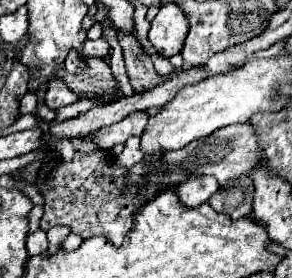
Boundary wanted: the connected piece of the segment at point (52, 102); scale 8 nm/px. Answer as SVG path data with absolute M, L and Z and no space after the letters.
M60 78L50 80L50 88L46 92L46 104L52 110L58 110L58 108L68 106L68 104L74 104L76 100L78 100L78 94L72 94L72 90L68 90L64 80L60 80Z

